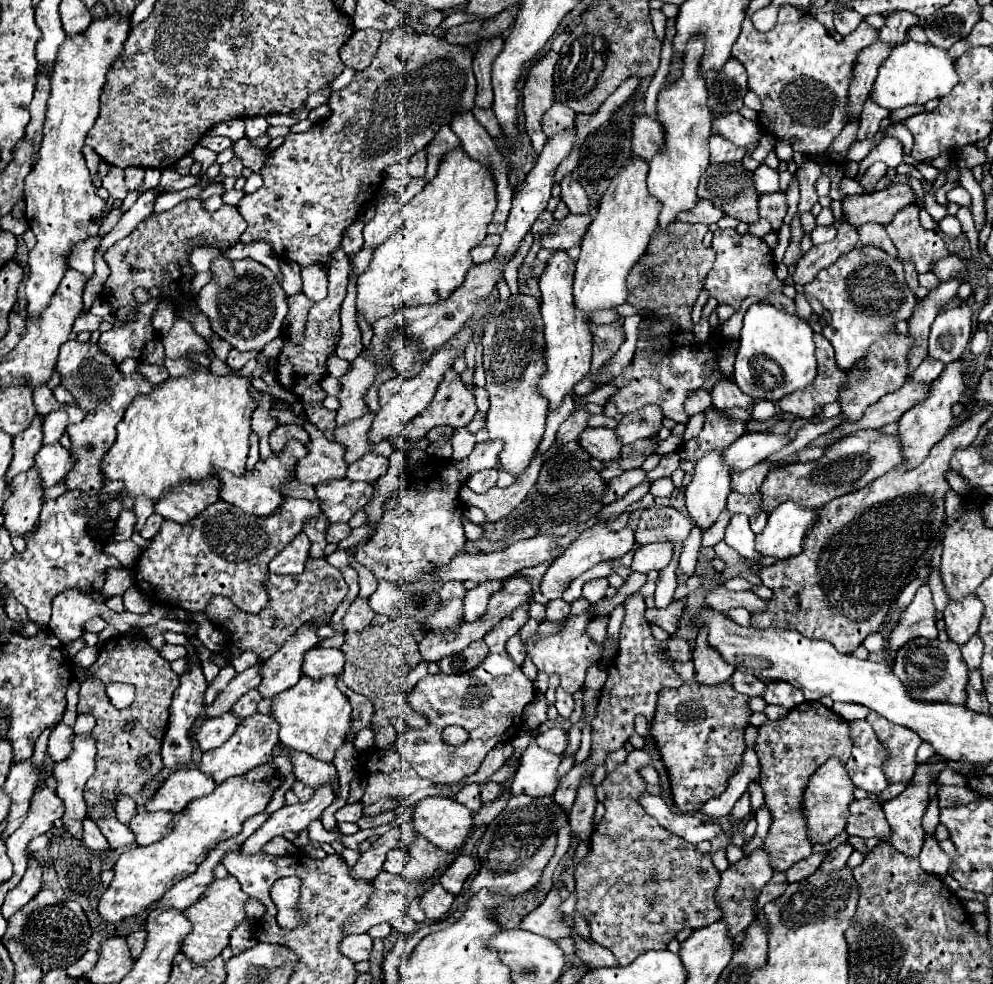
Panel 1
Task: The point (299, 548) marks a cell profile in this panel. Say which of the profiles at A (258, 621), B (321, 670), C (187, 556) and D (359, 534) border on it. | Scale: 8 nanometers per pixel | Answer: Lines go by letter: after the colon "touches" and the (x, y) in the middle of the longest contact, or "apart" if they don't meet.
A: touches (290, 574)
B: apart
C: touches (280, 549)
D: apart

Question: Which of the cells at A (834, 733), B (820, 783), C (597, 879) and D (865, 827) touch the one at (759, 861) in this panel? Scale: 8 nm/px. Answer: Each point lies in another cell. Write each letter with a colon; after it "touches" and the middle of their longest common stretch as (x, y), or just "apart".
A: touches (769, 859)
B: apart
C: touches (715, 896)
D: apart

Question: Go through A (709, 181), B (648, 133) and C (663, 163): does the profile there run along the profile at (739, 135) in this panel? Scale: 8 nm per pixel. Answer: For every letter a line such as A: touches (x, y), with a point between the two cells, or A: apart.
A: apart
B: apart
C: touches (712, 124)

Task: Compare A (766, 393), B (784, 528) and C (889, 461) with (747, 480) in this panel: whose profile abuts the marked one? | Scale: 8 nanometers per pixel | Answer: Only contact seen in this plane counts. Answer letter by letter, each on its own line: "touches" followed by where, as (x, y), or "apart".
A: apart
B: apart
C: touches (763, 478)

